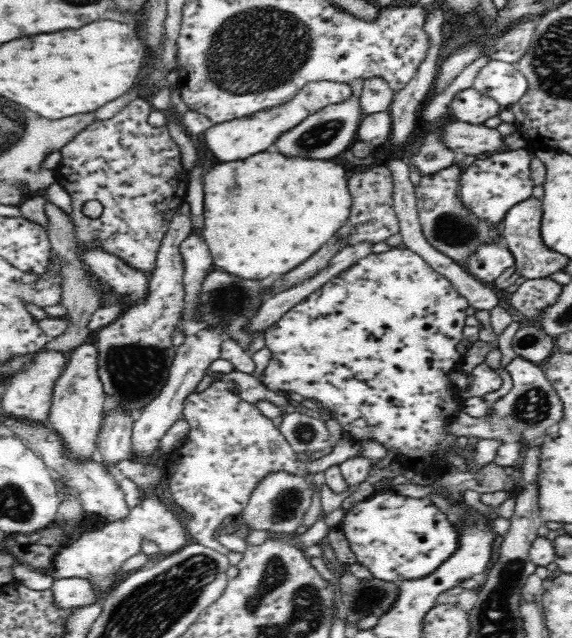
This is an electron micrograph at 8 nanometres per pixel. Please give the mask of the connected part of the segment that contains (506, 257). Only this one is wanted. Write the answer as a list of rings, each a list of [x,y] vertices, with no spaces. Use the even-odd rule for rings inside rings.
[[[502,243],[480,246],[476,254],[470,256],[469,262],[464,264],[464,268],[482,282],[498,282],[510,266],[515,266],[515,258]]]

